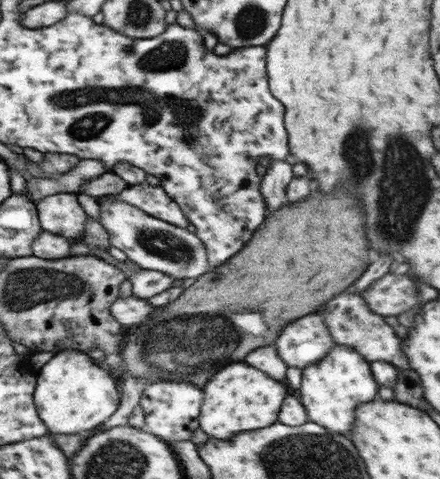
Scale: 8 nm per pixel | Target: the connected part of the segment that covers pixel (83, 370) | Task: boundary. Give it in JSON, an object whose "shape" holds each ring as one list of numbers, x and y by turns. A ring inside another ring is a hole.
{"shape":[[72,349,57,353,37,374,38,388,34,401,52,435,79,434,91,430,107,422,118,411,121,396,113,374,95,364,86,353]]}

